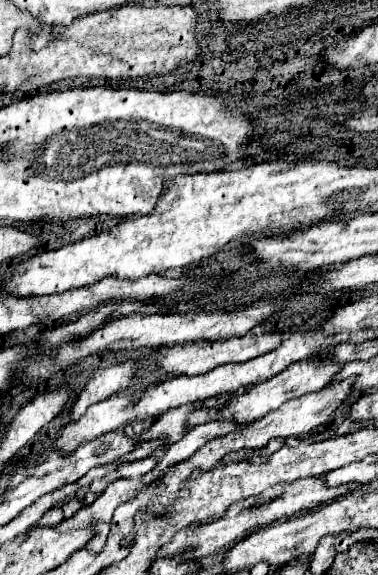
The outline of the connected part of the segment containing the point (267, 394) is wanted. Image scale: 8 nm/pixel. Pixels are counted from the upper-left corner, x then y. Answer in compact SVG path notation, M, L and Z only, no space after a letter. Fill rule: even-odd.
M318 356L314 358L308 358L308 360L300 360L292 366L288 366L286 370L282 370L280 374L276 374L274 378L268 378L256 386L250 388L250 392L242 392L242 394L232 394L232 398L224 404L224 408L220 410L208 410L208 408L200 408L200 410L194 410L190 412L190 418L188 418L188 424L204 424L208 420L230 420L230 422L236 422L236 424L242 424L246 426L248 422L256 420L256 418L262 418L264 414L268 414L270 410L282 406L286 400L290 398L298 398L302 394L308 394L308 392L316 392L320 388L324 388L328 384L328 378L332 378L332 374L336 370L340 370L342 364L338 362L318 362Z

